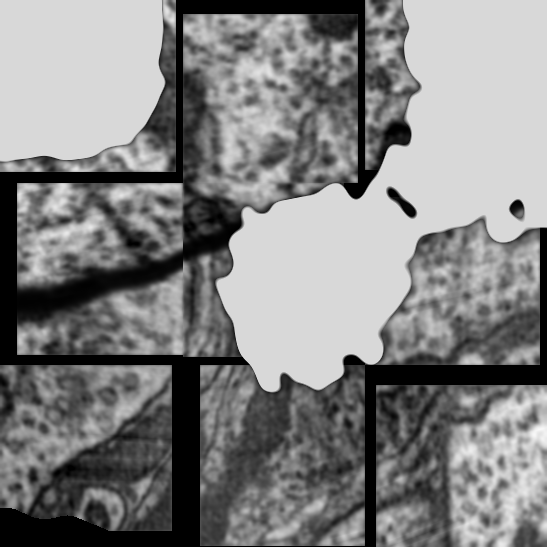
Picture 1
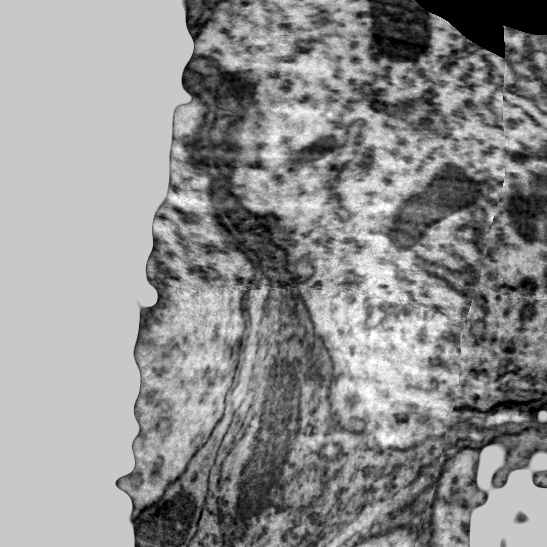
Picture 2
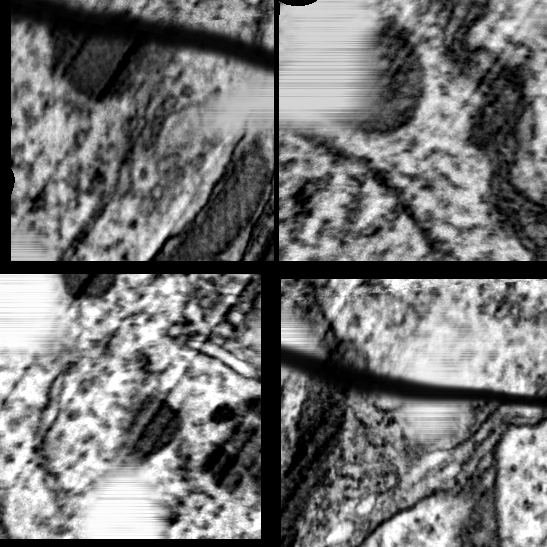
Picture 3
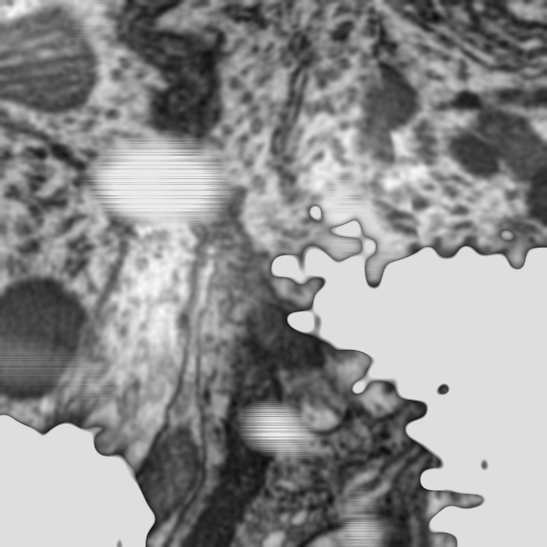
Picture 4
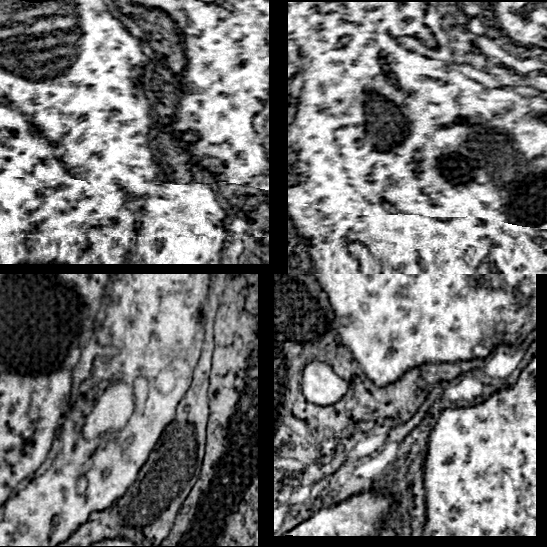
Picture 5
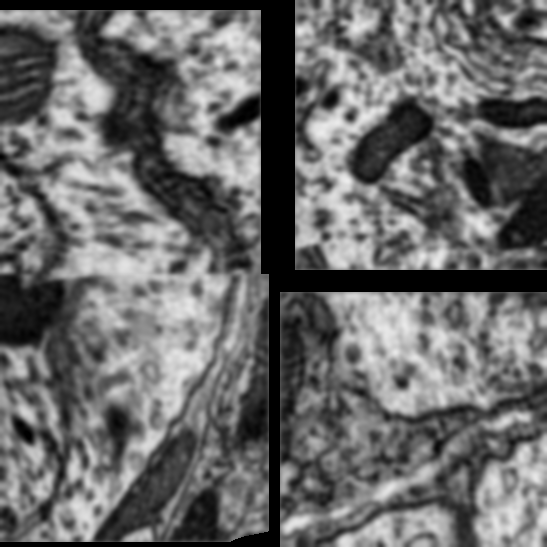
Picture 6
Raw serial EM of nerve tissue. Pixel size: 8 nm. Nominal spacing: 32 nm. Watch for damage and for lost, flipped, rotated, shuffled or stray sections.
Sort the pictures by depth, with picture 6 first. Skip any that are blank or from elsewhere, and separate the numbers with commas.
6, 2, 1, 3, 4, 5

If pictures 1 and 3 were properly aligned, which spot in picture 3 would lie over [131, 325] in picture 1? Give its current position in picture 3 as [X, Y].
[188, 69]

